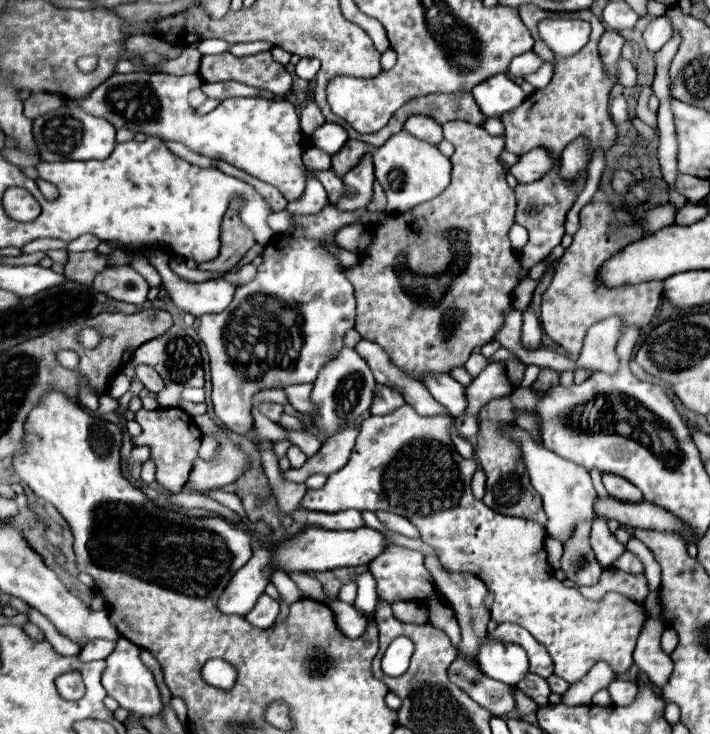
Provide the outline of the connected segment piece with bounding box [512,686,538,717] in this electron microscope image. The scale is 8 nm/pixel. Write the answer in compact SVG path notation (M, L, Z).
M513 686L512 689L514 693L514 698L517 703L516 706L521 717L530 713L535 713L537 711L538 705L532 699L526 696L516 686Z

